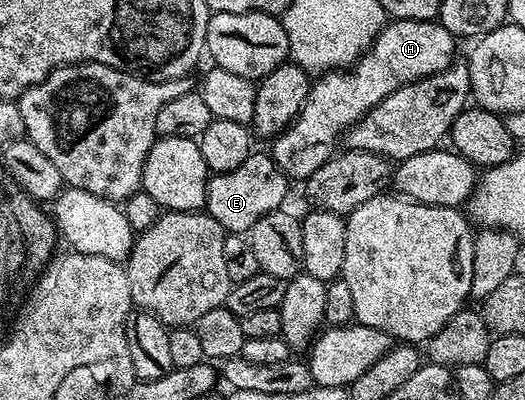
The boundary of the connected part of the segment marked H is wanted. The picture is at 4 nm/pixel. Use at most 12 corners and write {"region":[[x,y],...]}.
{"region":[[437,21],[387,22],[357,66],[323,74],[273,140],[305,181],[388,93],[448,69]]}

